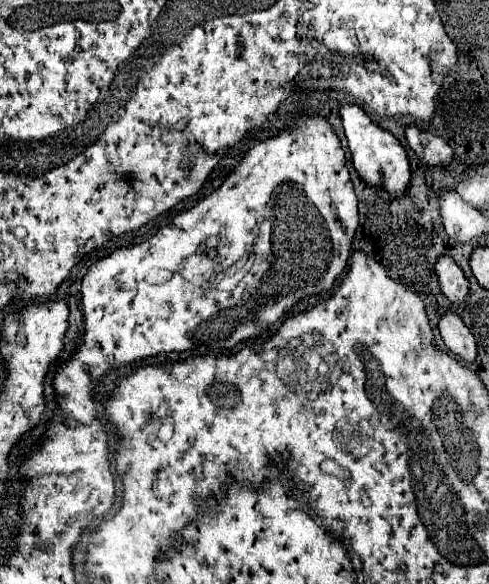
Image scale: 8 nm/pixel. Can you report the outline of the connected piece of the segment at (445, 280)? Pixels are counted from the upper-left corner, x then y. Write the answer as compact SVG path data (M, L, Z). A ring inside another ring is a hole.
M440 257L436 263L436 275L440 281L442 293L452 303L464 303L470 297L470 283L464 277L462 269L454 263L452 257Z

